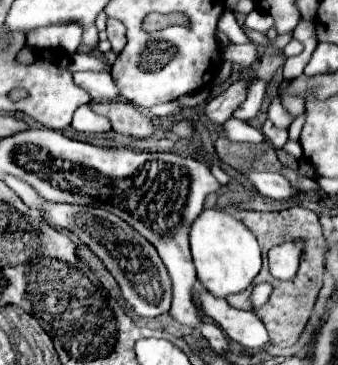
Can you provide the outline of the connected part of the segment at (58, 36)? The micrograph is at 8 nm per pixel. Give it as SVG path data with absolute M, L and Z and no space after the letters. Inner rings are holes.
M65 23L35 29L27 35L27 45L33 49L63 49L73 55L81 45L81 27L77 23Z

